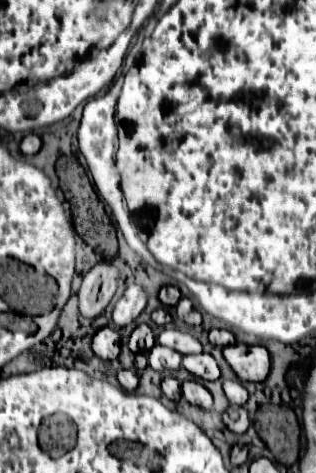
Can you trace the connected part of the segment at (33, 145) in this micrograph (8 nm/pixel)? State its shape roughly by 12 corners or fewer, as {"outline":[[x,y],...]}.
{"outline":[[29,133],[21,141],[25,157],[41,149],[41,137]]}

